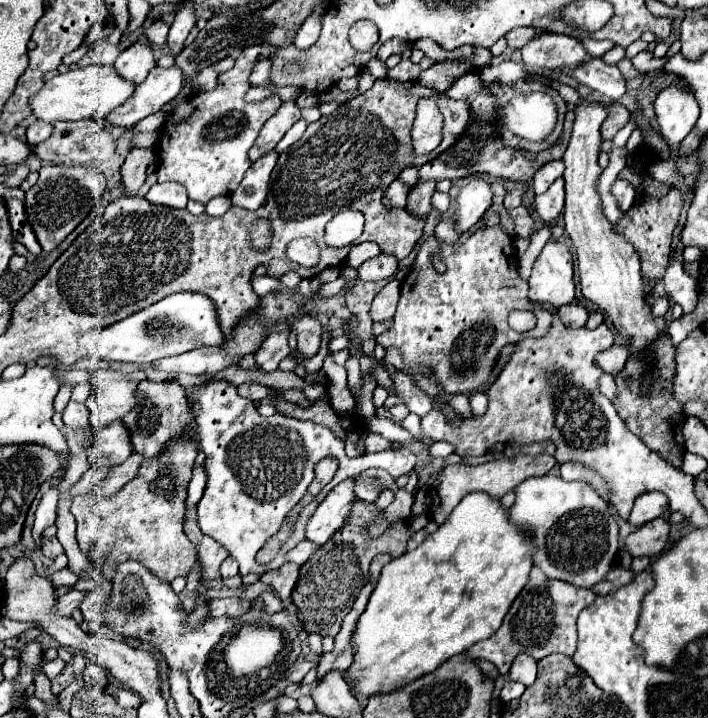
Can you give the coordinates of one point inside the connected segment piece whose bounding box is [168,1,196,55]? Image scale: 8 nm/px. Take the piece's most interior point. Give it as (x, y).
(184, 21)

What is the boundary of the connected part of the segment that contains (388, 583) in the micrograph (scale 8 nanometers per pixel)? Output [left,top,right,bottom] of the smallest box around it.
[348,493,534,699]

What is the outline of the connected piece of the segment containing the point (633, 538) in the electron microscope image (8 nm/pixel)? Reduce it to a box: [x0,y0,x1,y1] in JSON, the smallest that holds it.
[626,517,670,557]

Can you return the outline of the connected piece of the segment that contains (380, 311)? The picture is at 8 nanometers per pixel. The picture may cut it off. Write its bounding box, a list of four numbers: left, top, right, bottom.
[370,279,400,323]

